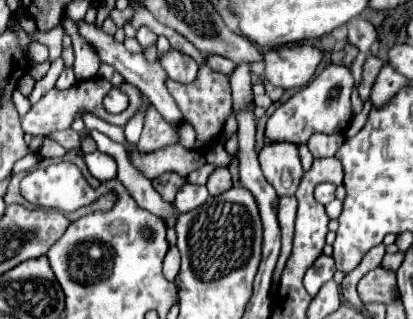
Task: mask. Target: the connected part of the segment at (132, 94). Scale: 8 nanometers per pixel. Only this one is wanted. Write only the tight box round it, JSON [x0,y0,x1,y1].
[21,76,144,136]

